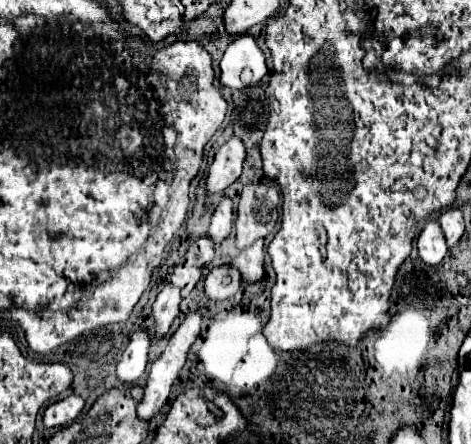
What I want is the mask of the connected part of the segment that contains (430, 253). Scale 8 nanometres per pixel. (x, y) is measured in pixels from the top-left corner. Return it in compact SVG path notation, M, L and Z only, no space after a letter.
M426 221L426 225L422 227L422 231L418 233L418 251L422 261L430 267L436 267L444 259L444 255L448 253L448 245L438 221Z

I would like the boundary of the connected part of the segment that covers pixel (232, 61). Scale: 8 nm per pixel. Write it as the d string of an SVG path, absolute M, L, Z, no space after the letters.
M248 33L238 35L224 51L220 61L220 81L230 89L242 89L258 83L266 73L266 57Z

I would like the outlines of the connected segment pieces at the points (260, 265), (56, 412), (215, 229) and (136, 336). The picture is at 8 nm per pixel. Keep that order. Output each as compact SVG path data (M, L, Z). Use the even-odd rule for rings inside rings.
M258 239L250 247L242 249L232 263L248 281L258 281L264 277L264 239Z
M68 395L60 401L54 401L44 411L44 425L46 427L68 425L68 423L76 421L82 407L84 407L84 399L80 395Z
M224 195L222 201L218 203L212 221L210 221L210 229L208 235L214 239L214 243L220 243L232 229L232 197Z
M140 327L130 335L130 343L116 369L120 385L132 385L140 379L140 375L146 371L150 345L152 345L152 333L148 329Z

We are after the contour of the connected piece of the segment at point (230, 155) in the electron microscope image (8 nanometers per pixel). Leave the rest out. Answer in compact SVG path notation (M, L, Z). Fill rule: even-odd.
M238 137L228 139L224 145L214 155L214 163L210 165L208 171L208 193L220 193L224 191L232 181L236 181L242 173L242 163L244 163L246 151L244 143Z

